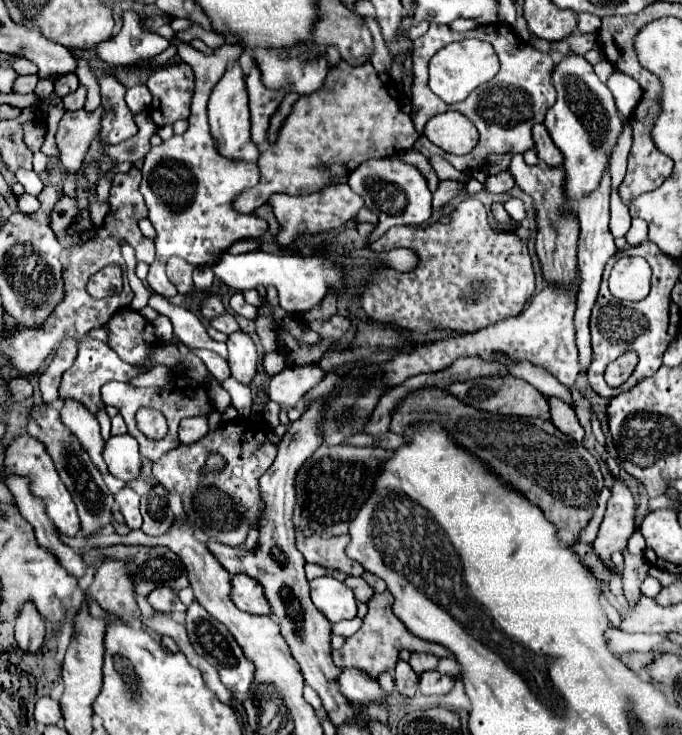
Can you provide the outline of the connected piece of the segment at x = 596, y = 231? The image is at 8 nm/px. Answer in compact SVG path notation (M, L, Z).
M604 172L604 180L600 180L600 186L596 188L596 194L588 194L588 198L580 200L580 206L576 206L576 214L580 220L580 240L578 240L578 270L580 270L580 292L578 292L578 308L576 308L576 344L580 352L580 368L582 372L588 370L592 350L590 350L590 330L588 330L588 320L592 306L598 296L598 286L602 278L602 270L606 262L618 252L614 244L614 236L608 230L608 196L610 196L610 172Z

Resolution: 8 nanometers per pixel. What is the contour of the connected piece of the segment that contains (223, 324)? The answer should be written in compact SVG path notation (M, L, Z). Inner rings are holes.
M224 314L224 316L218 316L218 318L210 320L210 326L224 332L224 334L232 334L232 332L240 330L240 326L238 326L238 322L232 314Z

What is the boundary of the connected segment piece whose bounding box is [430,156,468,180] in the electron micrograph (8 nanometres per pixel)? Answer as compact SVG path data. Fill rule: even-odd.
M432 156L430 158L430 164L432 164L432 168L436 170L436 174L438 174L438 178L440 180L468 180L468 176L464 176L462 172L458 172L450 162L446 162L442 156Z

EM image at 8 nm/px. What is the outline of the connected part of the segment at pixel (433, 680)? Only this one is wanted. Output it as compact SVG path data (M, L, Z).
M436 670L432 672L424 672L420 676L420 694L424 696L440 696L440 694L448 694L454 688L454 678L438 674Z

